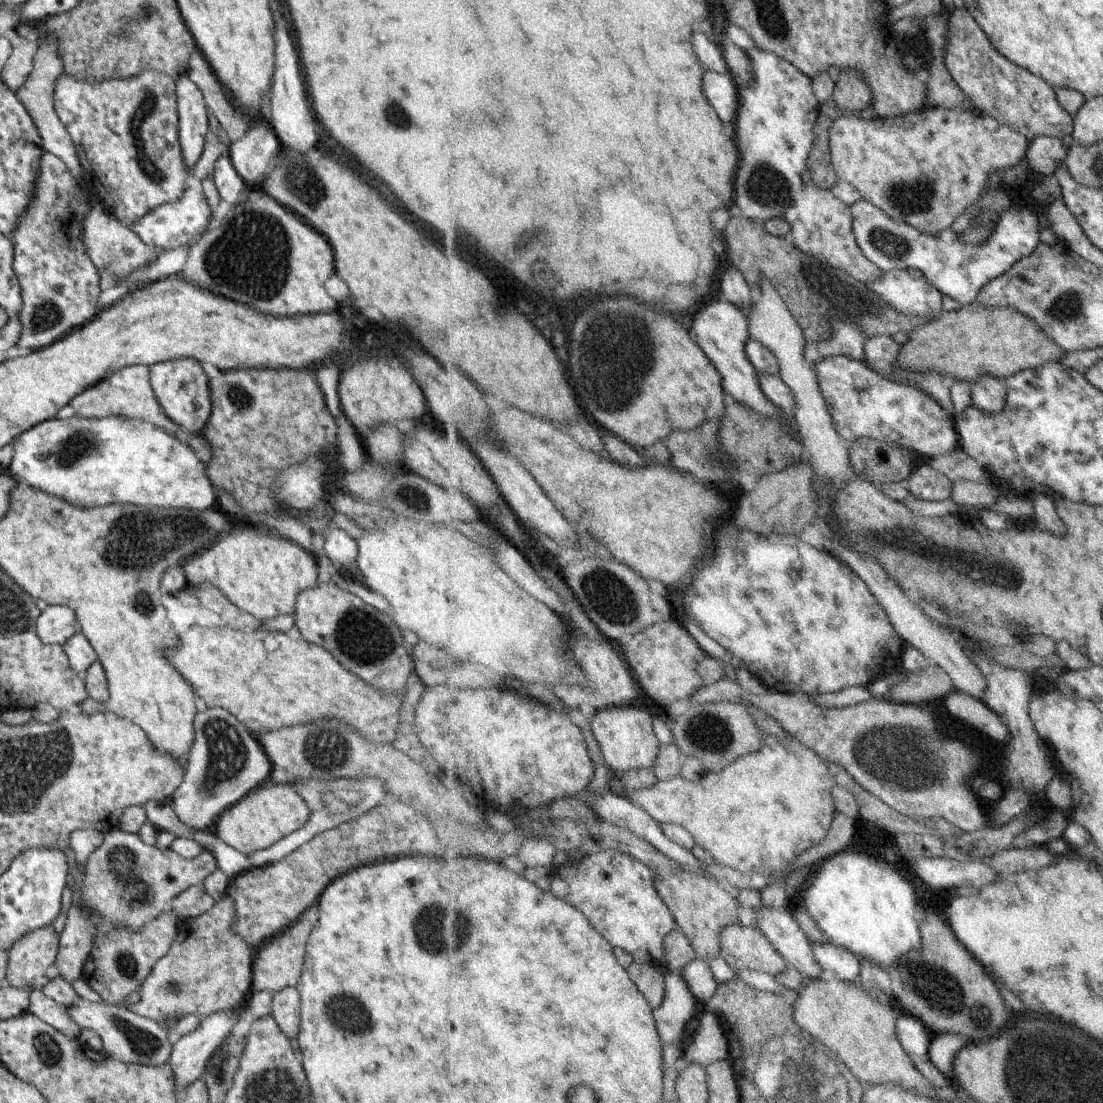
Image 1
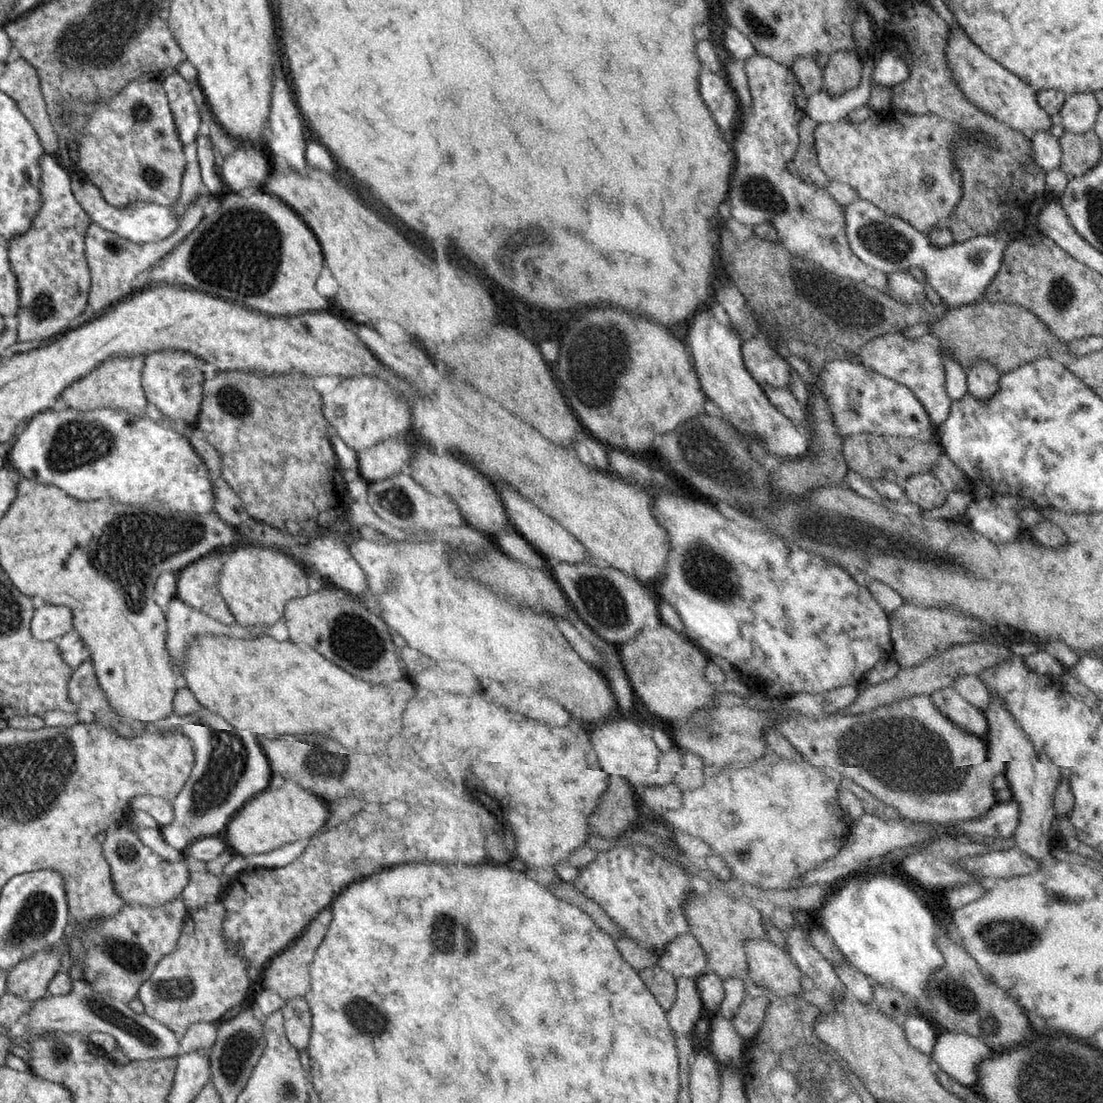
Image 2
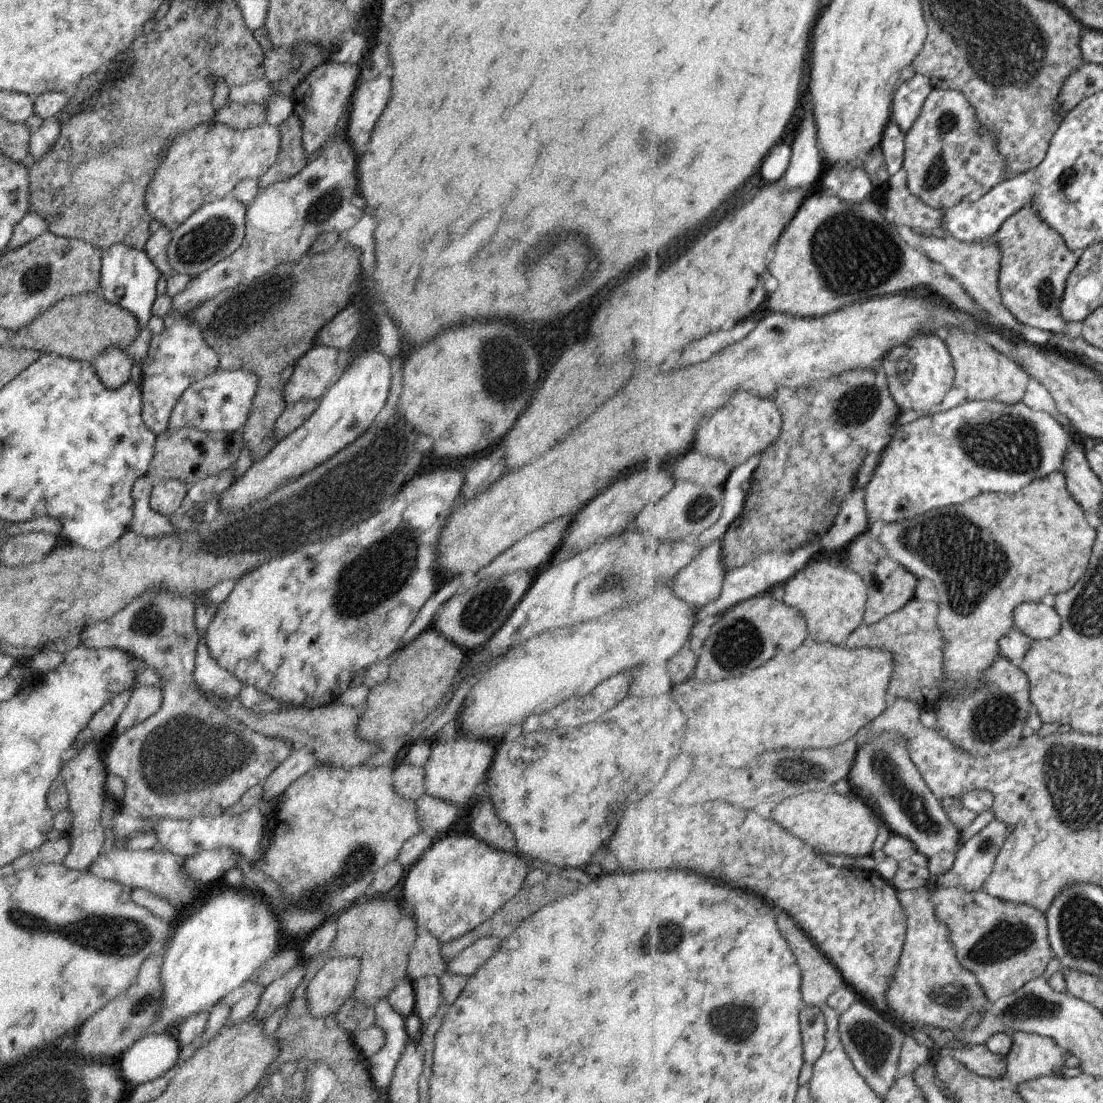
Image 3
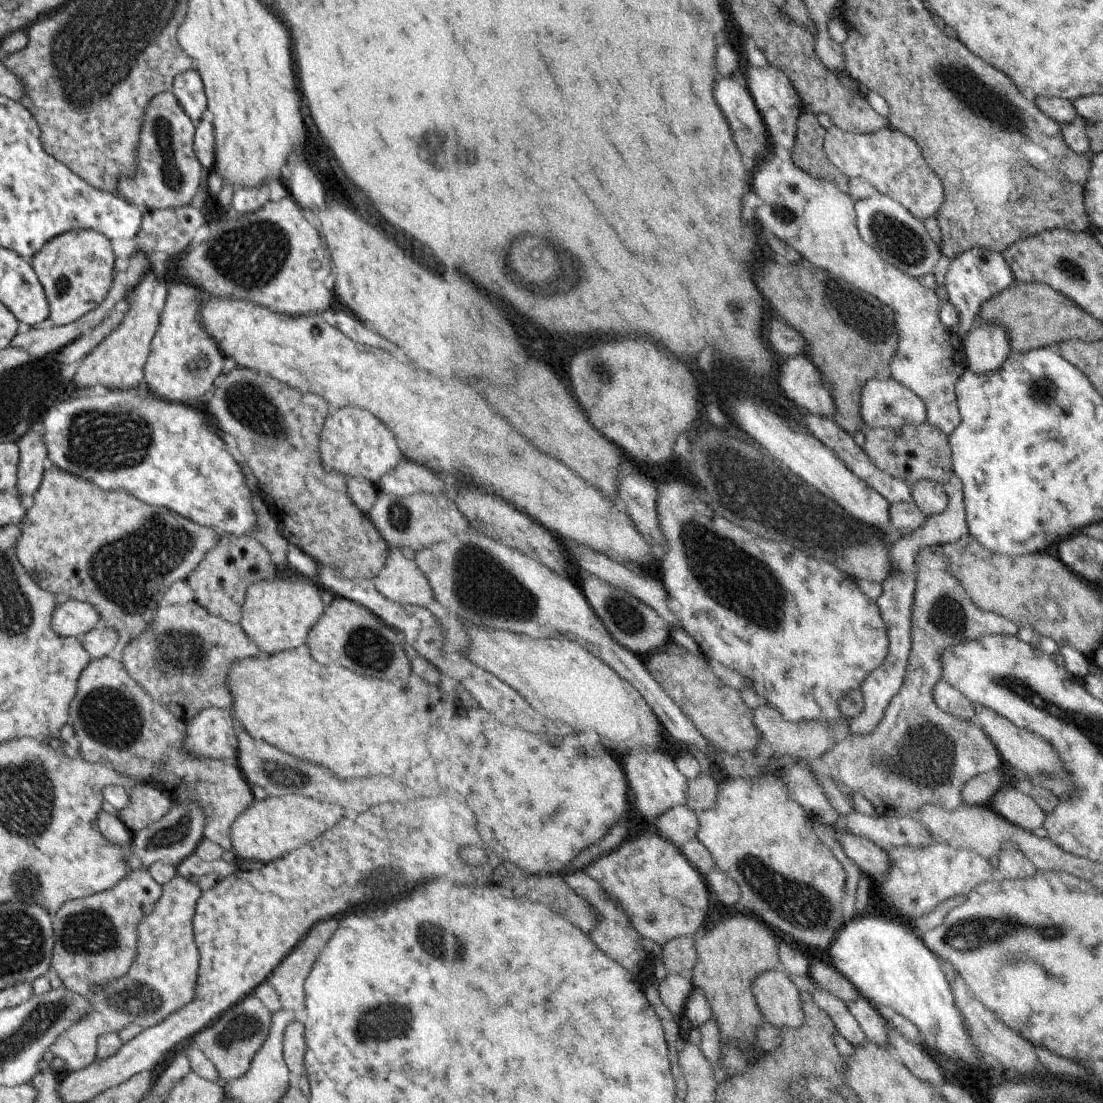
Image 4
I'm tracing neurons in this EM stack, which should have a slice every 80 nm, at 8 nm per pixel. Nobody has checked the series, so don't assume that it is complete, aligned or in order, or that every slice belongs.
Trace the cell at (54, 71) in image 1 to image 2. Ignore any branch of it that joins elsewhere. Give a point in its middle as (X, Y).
(19, 81)

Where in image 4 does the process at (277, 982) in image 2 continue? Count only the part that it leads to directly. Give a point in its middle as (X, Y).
(288, 978)

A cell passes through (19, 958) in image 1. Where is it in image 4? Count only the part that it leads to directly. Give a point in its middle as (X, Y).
(14, 995)

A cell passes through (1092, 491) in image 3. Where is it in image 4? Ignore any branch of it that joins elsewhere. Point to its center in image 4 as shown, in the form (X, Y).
(32, 453)

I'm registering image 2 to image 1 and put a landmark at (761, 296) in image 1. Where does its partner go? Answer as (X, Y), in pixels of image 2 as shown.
(751, 295)

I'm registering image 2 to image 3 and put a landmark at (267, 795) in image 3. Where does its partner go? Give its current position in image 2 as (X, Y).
(845, 796)

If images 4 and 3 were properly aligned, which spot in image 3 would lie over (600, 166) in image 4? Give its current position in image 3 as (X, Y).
(502, 166)

